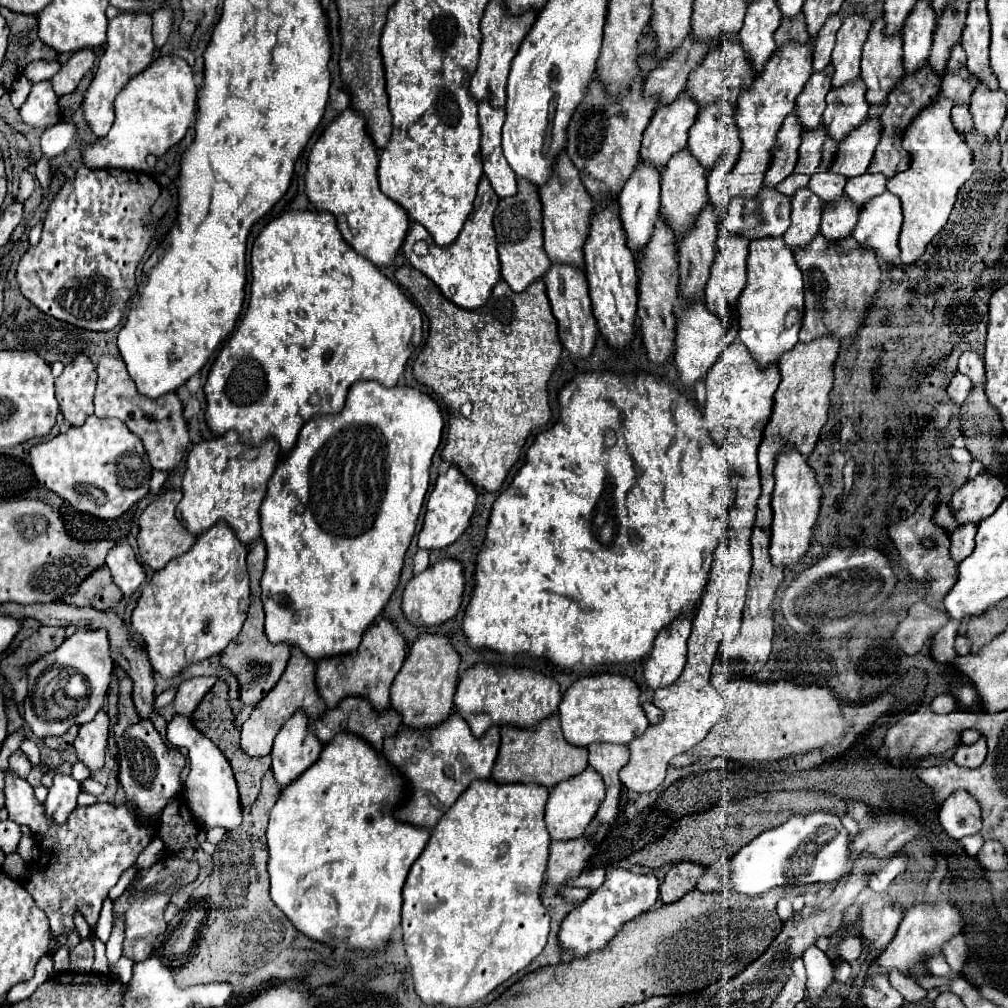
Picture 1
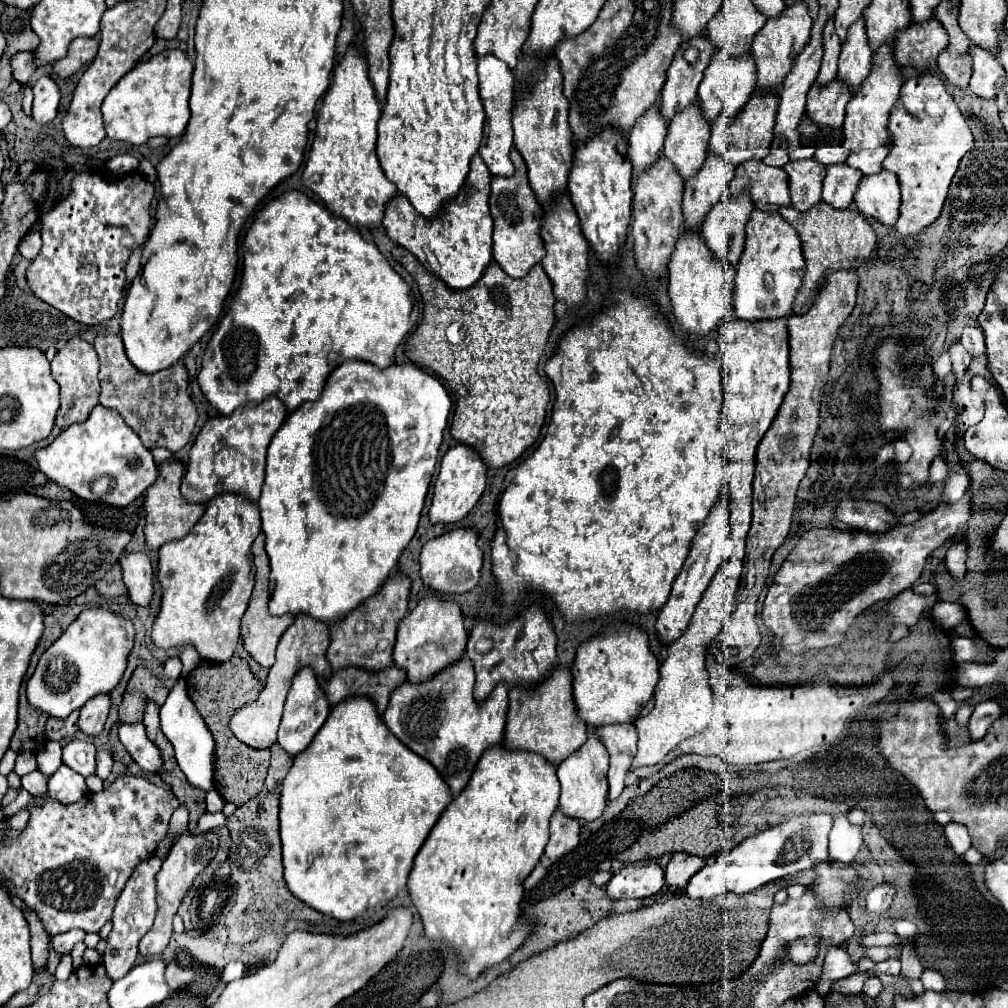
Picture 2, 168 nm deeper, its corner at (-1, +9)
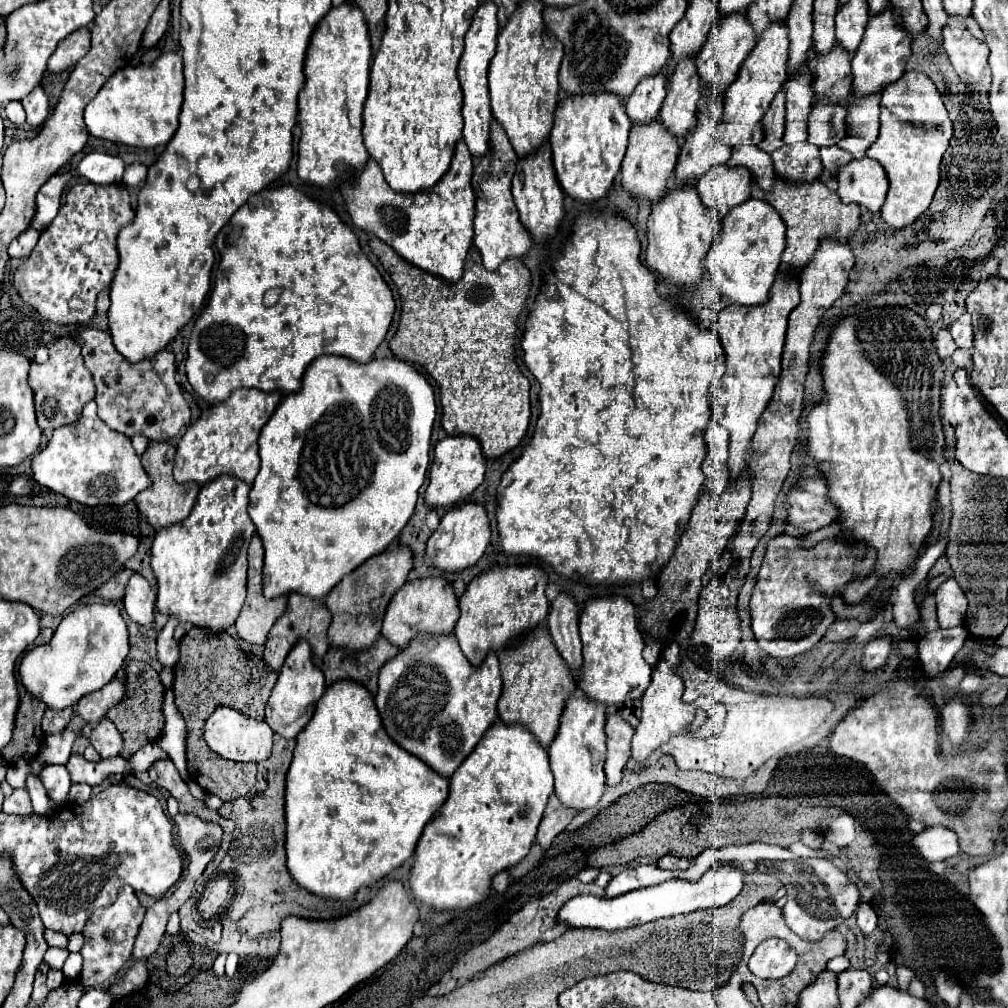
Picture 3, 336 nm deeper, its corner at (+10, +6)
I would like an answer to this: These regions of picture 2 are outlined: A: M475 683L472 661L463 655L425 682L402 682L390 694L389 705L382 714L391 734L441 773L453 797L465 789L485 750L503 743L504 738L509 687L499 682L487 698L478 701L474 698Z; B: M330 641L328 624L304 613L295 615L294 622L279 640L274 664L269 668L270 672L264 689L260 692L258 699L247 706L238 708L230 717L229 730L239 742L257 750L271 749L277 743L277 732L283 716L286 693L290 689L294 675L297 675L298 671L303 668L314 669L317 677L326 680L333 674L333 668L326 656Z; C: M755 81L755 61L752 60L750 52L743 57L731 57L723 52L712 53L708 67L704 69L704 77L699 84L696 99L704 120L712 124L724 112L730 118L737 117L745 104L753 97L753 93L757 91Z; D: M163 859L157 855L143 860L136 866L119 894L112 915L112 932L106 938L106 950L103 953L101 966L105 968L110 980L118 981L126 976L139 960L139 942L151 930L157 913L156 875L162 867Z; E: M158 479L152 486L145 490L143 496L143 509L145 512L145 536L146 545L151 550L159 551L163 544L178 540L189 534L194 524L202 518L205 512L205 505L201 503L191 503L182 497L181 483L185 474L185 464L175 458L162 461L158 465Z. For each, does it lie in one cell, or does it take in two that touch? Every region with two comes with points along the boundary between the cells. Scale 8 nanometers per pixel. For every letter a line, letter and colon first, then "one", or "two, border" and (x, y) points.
A: one
B: one
C: one
D: one
E: one

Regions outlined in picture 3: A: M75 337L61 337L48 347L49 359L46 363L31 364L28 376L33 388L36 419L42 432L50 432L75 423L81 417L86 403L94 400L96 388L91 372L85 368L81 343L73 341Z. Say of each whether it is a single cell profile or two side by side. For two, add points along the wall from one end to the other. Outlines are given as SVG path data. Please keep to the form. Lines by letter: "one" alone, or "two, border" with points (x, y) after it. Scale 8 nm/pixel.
A: one

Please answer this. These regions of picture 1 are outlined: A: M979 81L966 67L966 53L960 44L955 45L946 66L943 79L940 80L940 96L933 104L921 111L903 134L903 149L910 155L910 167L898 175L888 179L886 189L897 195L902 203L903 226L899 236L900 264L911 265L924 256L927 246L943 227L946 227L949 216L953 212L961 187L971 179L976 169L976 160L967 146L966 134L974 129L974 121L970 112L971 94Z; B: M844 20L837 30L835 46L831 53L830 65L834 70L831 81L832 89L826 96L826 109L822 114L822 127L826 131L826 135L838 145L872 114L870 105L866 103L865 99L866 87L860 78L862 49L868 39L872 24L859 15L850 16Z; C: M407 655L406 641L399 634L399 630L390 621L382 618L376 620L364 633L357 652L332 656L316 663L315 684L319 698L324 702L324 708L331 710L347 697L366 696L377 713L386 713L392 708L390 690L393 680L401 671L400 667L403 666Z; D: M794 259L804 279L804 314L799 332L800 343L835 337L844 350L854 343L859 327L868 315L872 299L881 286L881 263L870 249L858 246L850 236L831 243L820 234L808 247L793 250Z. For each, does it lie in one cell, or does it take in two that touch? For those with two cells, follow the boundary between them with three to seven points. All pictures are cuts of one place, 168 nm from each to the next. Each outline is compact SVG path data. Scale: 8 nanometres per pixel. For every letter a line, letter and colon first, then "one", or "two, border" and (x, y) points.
A: two, border (940, 96), (946, 97), (951, 102), (950, 121), (954, 128), (964, 137)
B: two, border (860, 78), (846, 83), (832, 89)
C: one
D: one

